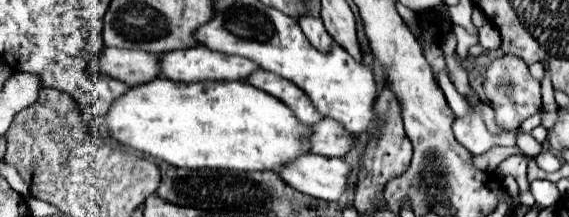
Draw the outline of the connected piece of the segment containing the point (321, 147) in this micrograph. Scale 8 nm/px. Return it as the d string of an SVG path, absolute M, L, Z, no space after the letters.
M322 119L310 127L310 153L324 155L324 157L342 157L350 145L352 137L346 129L340 129L340 123L332 119Z

